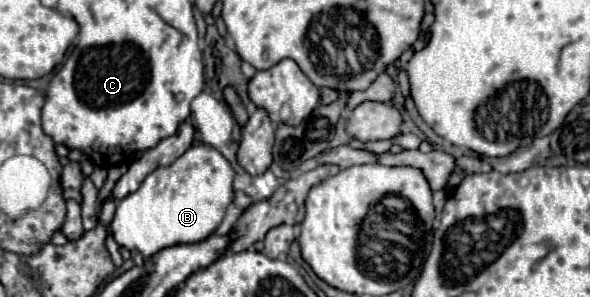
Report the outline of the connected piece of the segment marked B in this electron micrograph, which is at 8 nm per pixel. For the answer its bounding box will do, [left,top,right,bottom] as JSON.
[111,145,235,257]

